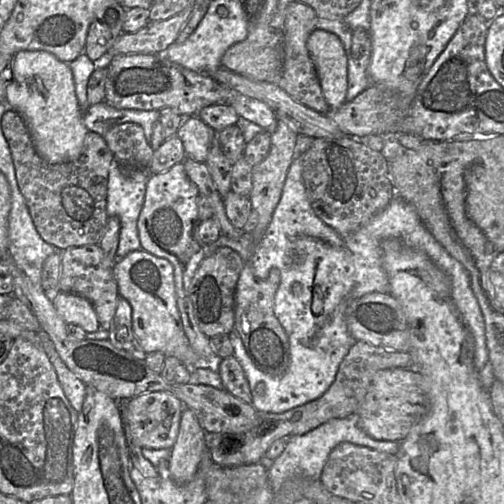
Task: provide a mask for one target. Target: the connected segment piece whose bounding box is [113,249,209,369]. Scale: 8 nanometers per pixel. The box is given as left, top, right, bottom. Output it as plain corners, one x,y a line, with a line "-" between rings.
144,249
132,251
115,261
113,273
119,295
131,304
133,332
147,354
162,352
166,357
176,357
189,369
209,367
209,362
195,353
183,330
177,305
174,267
167,259

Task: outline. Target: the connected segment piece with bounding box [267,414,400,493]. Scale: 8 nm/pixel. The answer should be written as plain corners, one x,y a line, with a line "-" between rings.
356,414
345,418
330,419
305,434
293,436
286,440
283,452
267,469
269,484
273,492
277,492
282,484
292,477
306,477
314,480
319,479
330,452
342,442
350,442
355,445
366,446
390,454
396,454
400,444
400,442
397,441
376,440
369,436
358,425

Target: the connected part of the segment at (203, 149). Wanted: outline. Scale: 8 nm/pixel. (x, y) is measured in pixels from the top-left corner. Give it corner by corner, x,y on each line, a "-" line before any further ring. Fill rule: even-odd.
190,116
183,120
177,135
183,142
186,155
197,162
205,163
217,132
198,116

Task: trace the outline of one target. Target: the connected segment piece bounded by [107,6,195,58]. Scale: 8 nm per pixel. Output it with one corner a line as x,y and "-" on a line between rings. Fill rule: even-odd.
190,6
166,20
149,21
134,33
122,33
107,52
107,57
140,53
164,54
175,42
194,10
195,6

